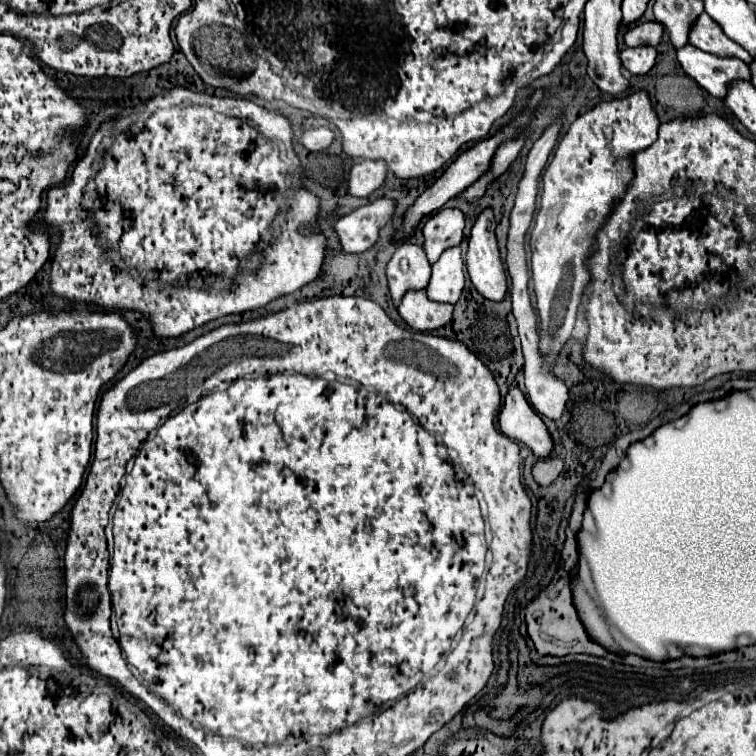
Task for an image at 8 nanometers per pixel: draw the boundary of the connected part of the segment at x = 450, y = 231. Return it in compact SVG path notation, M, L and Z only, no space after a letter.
M443 208L435 212L423 226L425 236L425 254L429 264L435 264L439 256L453 246L459 246L463 240L465 218L457 208Z

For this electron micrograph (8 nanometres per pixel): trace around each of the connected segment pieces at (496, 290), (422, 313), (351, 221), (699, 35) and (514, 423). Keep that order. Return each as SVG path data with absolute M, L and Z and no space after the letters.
M483 210L471 230L469 250L465 256L467 272L477 292L493 302L503 302L509 286L495 238L495 218L491 210Z
M411 292L401 300L399 314L415 332L427 332L445 326L451 320L453 306L431 304L431 300L425 300L425 292Z
M377 198L375 202L341 216L333 228L339 236L339 244L347 254L359 254L369 250L379 236L379 228L391 222L395 202L389 198Z
M705 12L697 20L697 28L693 28L693 34L689 34L689 44L695 48L709 52L713 56L723 56L723 58L739 58L745 64L751 64L749 52L745 52L737 42L729 40L725 32L721 32L719 24L709 18Z
M509 388L503 406L497 416L499 430L523 444L527 444L535 456L549 456L553 450L553 440L543 424L543 420L533 412L531 404L519 388Z

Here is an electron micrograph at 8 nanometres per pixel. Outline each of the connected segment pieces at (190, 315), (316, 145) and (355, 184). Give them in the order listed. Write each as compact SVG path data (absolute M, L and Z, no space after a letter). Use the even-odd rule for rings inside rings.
M173 88L167 96L157 96L157 98L149 100L147 104L137 104L131 116L121 115L115 122L102 123L99 132L92 136L85 152L76 161L73 180L67 182L65 186L57 186L57 188L50 188L47 191L47 207L43 213L44 223L49 227L61 230L61 242L57 246L57 254L55 254L53 268L51 268L51 290L53 290L53 294L57 294L61 298L69 298L71 302L91 304L91 306L97 306L103 310L141 310L153 322L157 336L181 336L197 326L203 326L209 320L215 320L215 318L221 318L227 314L261 308L261 306L269 304L271 300L275 300L283 294L295 292L295 290L303 288L305 284L313 282L319 276L319 270L321 270L321 264L325 258L325 238L321 234L311 234L311 236L301 234L303 228L313 226L315 222L318 222L319 200L315 194L311 194L309 190L301 187L300 183L300 160L293 152L291 124L285 116L259 108L257 104L253 104L251 100L245 100L245 98L217 98L217 96L209 96L205 92ZM137 122L141 122L145 126L137 128L139 132L131 134L131 128ZM121 134L123 136L131 134L131 136L117 138ZM93 162L97 162L97 166L99 166L99 170L95 170L95 176L93 176L99 184L97 186L99 198L97 198L95 210L92 210L91 202L85 202L83 197L87 182L91 177ZM84 212L91 212L90 219L85 217L89 213ZM201 290L211 290L211 296L201 296Z
M313 128L313 130L307 130L299 138L299 144L311 152L319 152L319 150L327 148L331 142L333 142L333 132L329 128Z
M361 160L347 174L347 192L355 198L369 196L383 184L385 174L387 168L381 164L381 160Z

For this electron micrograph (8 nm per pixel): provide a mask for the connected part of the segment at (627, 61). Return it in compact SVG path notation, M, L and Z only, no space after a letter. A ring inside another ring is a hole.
M623 48L621 64L631 74L647 74L655 64L655 48Z

